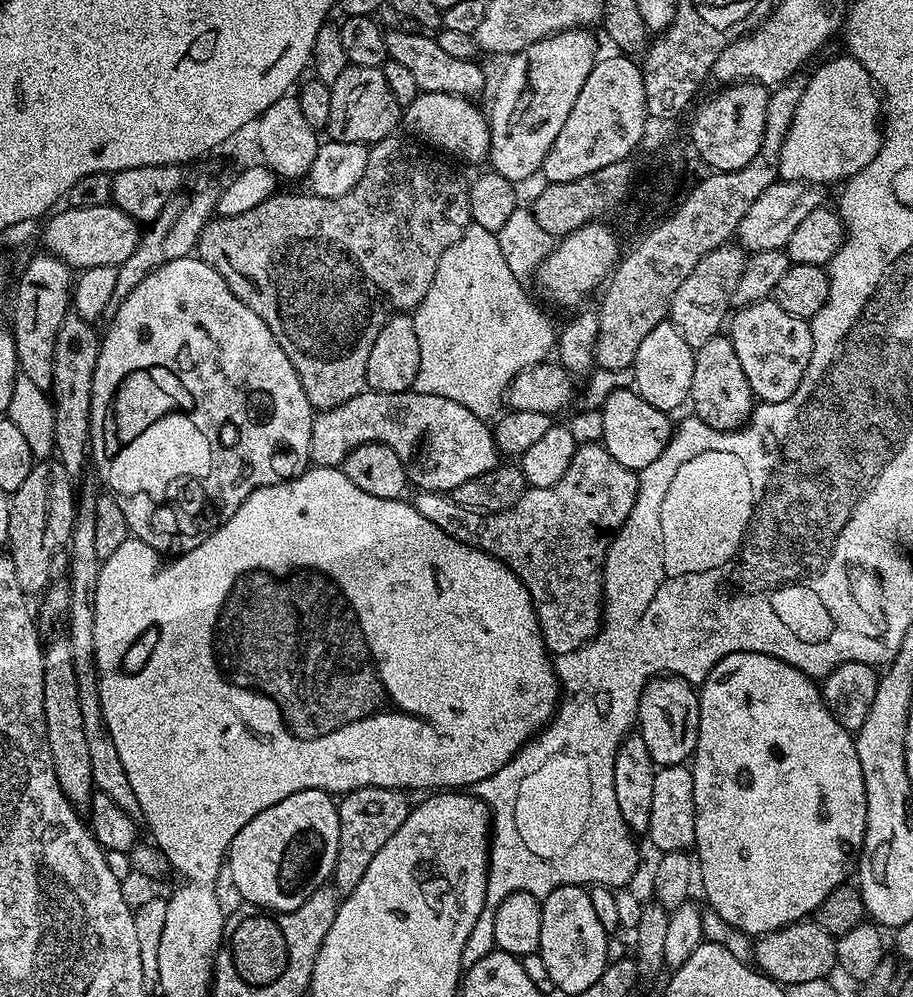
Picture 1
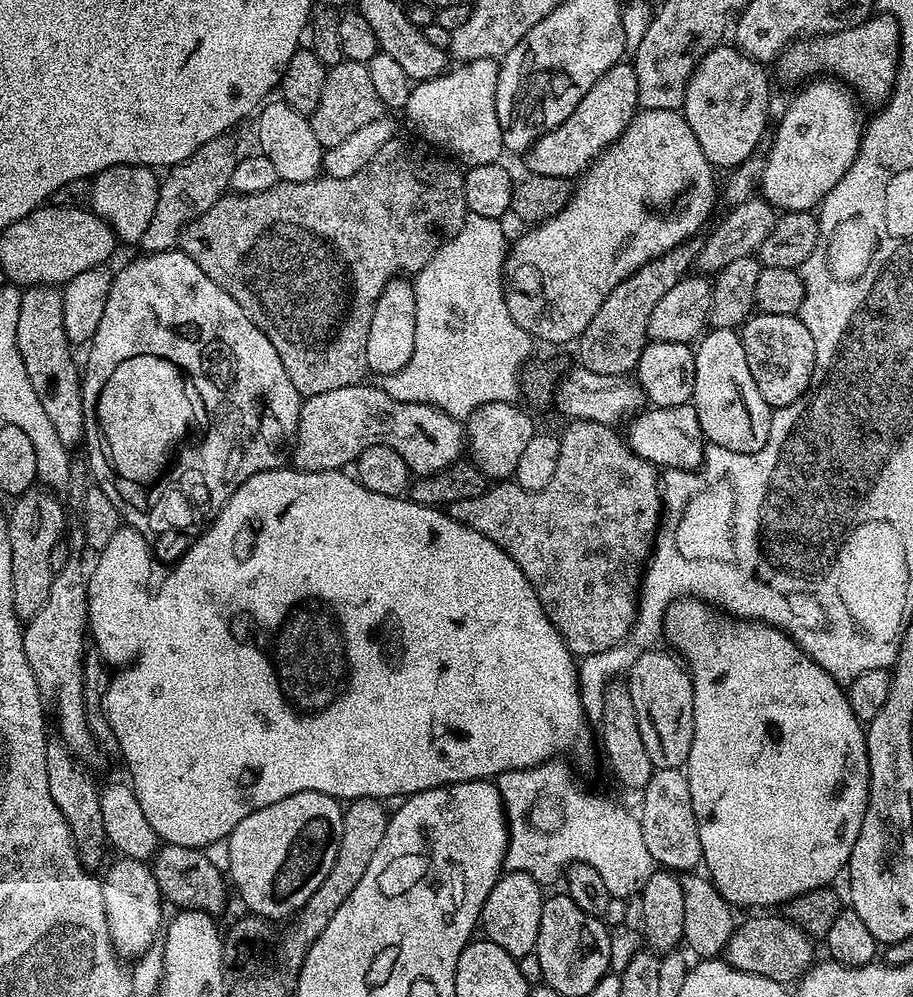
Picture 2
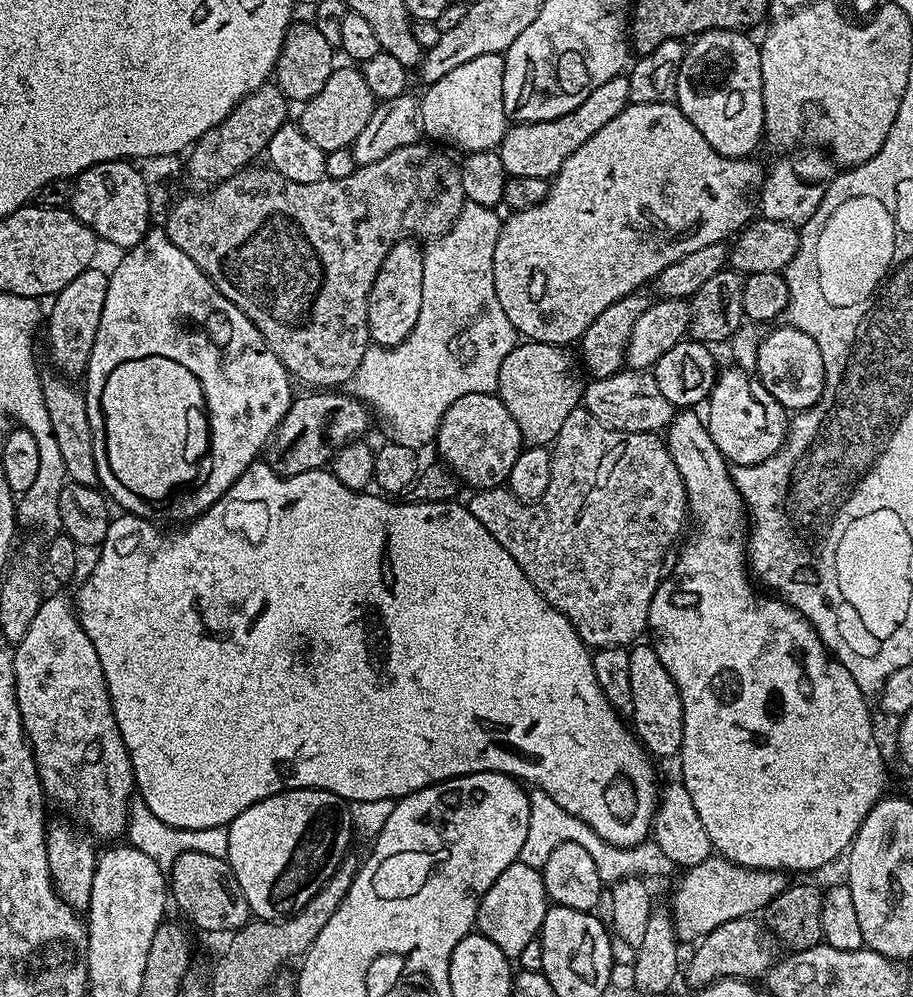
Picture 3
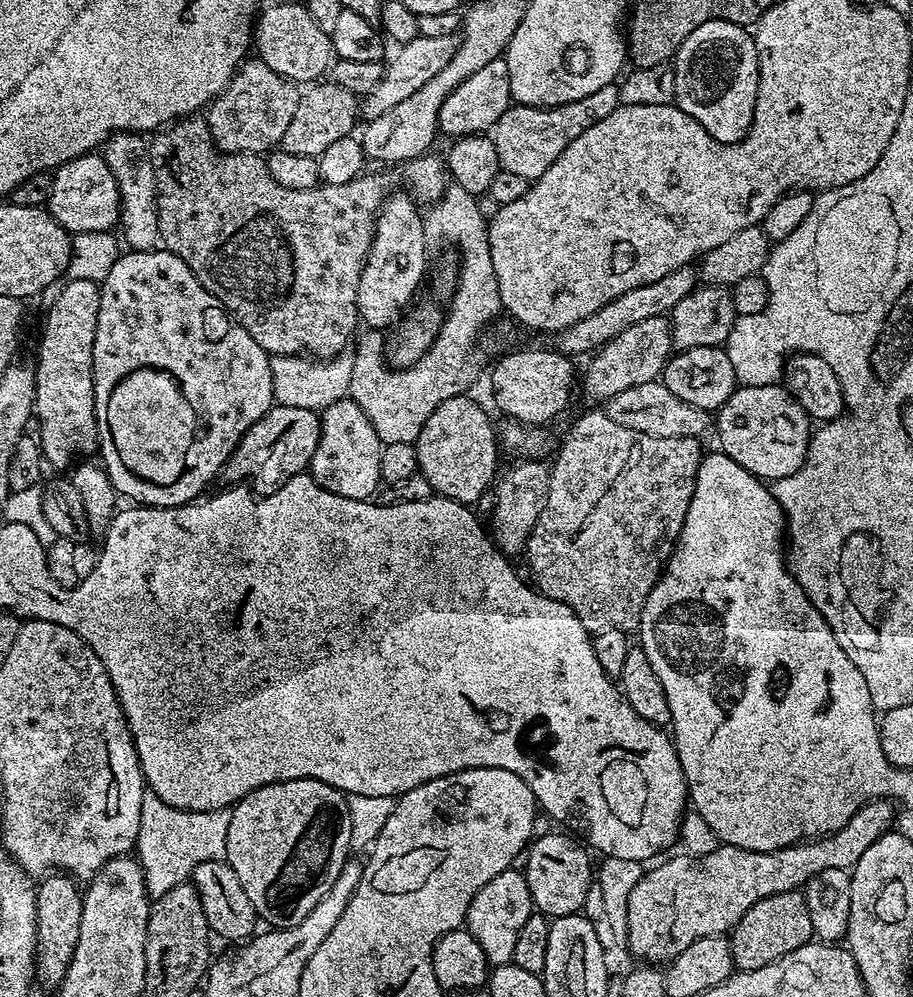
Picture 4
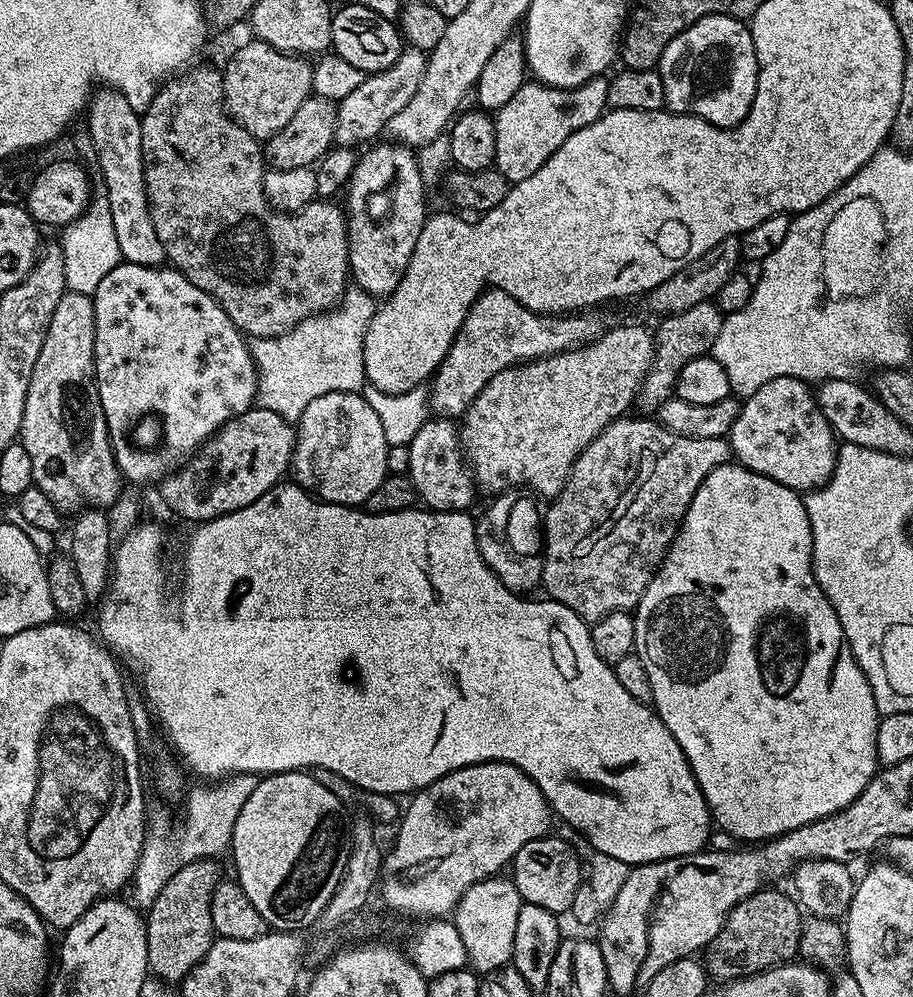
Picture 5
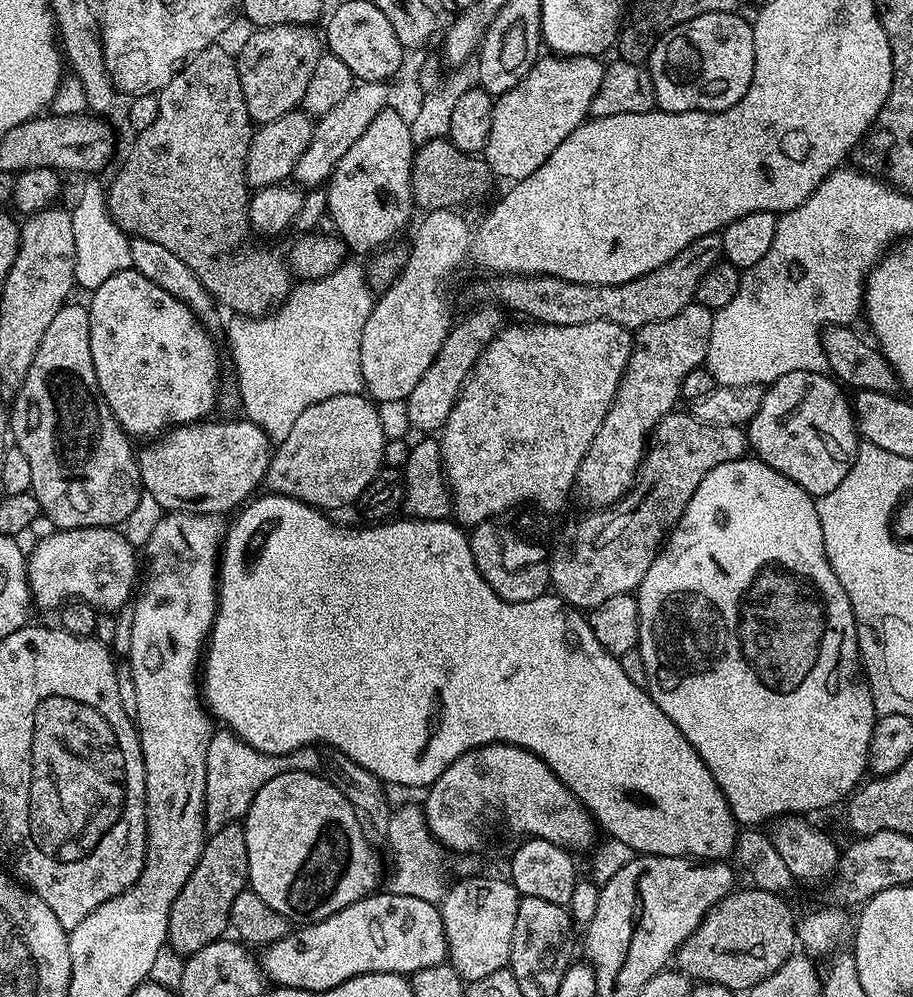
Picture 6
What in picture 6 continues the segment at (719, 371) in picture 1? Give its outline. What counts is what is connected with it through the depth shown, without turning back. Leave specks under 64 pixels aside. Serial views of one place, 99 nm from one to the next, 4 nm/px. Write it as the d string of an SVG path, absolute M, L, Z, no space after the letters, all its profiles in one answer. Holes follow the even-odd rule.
M791 372L773 380L764 388L758 412L746 425L755 459L802 486L813 498L830 494L846 478L858 447L854 408L843 391L824 372Z

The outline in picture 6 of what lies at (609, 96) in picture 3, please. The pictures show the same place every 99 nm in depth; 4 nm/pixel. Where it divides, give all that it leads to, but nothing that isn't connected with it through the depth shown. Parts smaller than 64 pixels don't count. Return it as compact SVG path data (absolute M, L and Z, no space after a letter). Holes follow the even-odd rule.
M544 54L506 94L495 97L490 134L482 158L493 177L524 182L562 146L569 134L589 119L592 99L604 77L605 65L594 56Z

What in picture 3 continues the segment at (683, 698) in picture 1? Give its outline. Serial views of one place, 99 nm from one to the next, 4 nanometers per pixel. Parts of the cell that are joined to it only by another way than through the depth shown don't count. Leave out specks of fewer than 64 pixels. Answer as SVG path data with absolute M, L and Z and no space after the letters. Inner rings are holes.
M637 642L631 645L628 648L628 657L630 658L630 694L632 695L630 724L634 729L634 735L653 757L675 757L682 746L684 733L684 711L678 686L674 686L674 678L670 678L670 670L662 666L662 658L658 658L651 643Z

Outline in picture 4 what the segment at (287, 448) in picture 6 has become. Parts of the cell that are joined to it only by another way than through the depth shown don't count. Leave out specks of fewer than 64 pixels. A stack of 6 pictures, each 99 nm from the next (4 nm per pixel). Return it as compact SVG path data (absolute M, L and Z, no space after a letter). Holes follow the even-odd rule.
M345 398L323 409L320 416L320 441L310 465L310 475L316 484L330 494L342 494L342 498L371 501L381 487L380 450L382 441L366 414L351 400Z

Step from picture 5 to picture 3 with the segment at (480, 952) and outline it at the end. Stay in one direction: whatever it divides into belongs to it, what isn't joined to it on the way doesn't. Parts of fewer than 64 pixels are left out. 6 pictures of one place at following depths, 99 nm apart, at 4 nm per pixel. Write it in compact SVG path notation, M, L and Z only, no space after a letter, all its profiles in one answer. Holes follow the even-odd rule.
M517 862L506 866L506 870L502 870L502 874L494 878L494 886L486 890L478 906L475 927L480 935L490 938L490 942L494 942L494 946L498 946L502 954L509 958L519 958L522 950L526 950L526 946L530 946L530 942L539 937L540 927L549 907L543 871Z

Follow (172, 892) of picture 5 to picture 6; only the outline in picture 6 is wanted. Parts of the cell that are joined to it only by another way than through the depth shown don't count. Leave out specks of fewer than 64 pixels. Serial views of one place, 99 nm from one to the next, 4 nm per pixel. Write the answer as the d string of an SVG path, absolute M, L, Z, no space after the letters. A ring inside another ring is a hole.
M239 823L226 825L211 833L204 841L204 849L178 898L170 906L166 944L171 951L187 958L202 950L210 942L221 939L229 931L228 911L239 892L248 883L246 842L244 830Z

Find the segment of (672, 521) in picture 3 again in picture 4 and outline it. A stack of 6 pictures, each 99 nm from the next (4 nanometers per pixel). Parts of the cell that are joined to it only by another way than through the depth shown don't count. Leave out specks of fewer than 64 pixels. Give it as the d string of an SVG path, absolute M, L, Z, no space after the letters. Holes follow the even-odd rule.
M604 410L586 413L569 430L568 437L565 438L564 445L556 456L556 461L551 461L550 494L528 539L526 557L528 556L528 564L532 567L532 576L536 579L535 587L543 596L570 606L570 610L574 610L578 622L582 622L582 626L588 633L618 630L632 634L639 629L642 606L646 606L646 598L650 590L654 590L654 586L659 582L668 556L672 553L676 539L680 537L680 531L686 522L686 510L690 510L690 498L694 494L698 466L702 459L700 443L701 441L697 438L654 438L650 434L638 434L638 430L630 430L614 422Z

